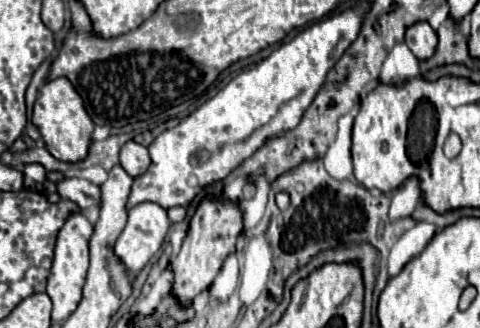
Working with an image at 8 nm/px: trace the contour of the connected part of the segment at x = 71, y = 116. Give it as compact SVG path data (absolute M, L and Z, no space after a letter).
M56 78L42 84L38 90L38 98L34 102L34 114L32 124L40 130L46 148L50 154L62 162L78 162L86 156L90 146L90 136L94 130L94 122L90 120L88 112L84 110L82 98L74 90L68 78Z

